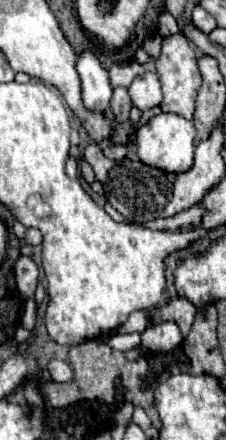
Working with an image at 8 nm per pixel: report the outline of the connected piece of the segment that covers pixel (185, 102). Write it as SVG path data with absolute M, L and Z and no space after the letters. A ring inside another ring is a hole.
M179 32L179 34L163 38L161 54L159 54L157 64L155 64L155 72L159 76L161 90L163 90L161 110L173 112L173 114L179 114L179 116L191 120L193 112L195 112L195 96L197 96L197 90L201 84L201 74L197 68L197 56L195 56L193 48L189 46L189 40L185 38L185 34Z

